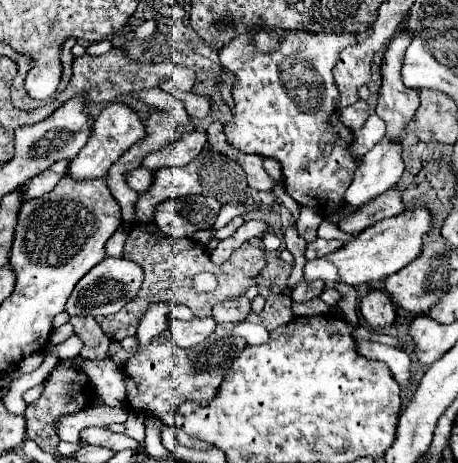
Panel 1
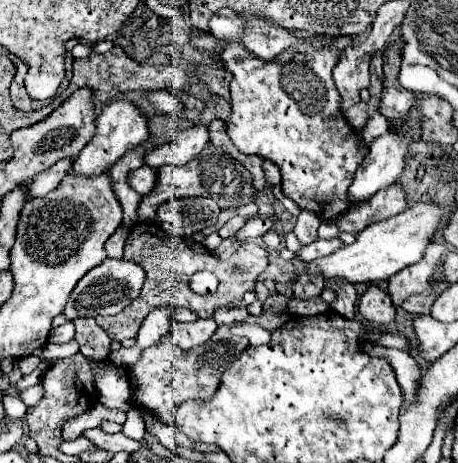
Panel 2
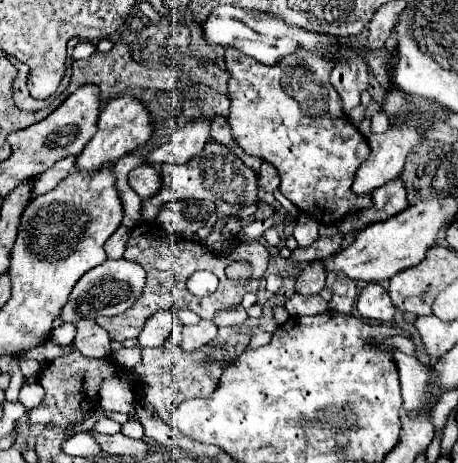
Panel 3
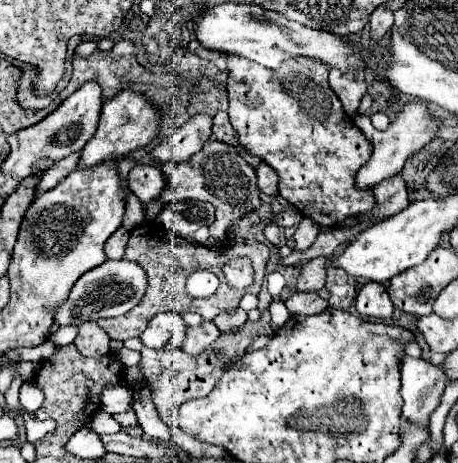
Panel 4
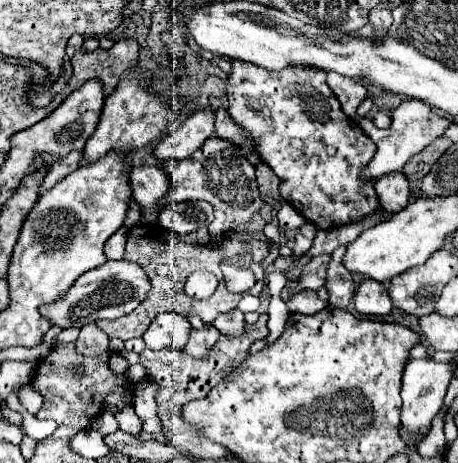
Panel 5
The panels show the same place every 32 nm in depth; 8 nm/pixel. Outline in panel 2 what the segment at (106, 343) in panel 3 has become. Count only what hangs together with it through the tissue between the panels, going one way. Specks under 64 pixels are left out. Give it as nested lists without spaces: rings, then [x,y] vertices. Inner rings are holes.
[[[76,318],[72,320],[72,324],[76,326],[76,340],[80,342],[80,354],[94,362],[106,360],[110,354],[112,340],[96,324],[96,320],[94,318]]]

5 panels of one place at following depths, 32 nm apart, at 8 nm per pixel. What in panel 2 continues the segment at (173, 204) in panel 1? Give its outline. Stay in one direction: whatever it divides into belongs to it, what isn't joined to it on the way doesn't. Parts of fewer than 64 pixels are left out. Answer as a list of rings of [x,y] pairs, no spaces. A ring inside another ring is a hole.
[[[174,198],[158,206],[156,220],[168,234],[190,238],[192,234],[216,224],[218,214],[220,214],[220,206],[212,198]]]

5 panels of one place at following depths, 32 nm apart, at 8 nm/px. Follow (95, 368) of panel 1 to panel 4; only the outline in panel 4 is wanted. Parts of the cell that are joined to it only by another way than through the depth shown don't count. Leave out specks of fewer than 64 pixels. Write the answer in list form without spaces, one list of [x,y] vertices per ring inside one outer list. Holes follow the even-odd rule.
[[[122,380],[122,384],[112,384],[112,386],[106,386],[102,390],[102,396],[100,396],[100,408],[108,414],[116,414],[116,412],[126,412],[132,408],[132,390],[128,390],[126,382]]]

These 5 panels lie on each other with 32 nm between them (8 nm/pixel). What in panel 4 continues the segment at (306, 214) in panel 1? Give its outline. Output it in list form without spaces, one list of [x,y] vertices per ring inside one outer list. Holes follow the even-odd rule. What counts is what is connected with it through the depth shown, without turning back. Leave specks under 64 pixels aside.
[[[302,218],[302,222],[296,226],[294,230],[294,240],[296,240],[296,250],[306,250],[312,246],[312,242],[318,236],[320,226],[316,222],[312,222],[312,218]]]

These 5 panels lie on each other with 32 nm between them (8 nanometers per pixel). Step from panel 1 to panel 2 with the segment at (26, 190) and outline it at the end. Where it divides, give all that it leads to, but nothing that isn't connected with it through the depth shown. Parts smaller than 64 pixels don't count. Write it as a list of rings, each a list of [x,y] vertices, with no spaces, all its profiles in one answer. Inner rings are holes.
[[[60,160],[56,162],[52,168],[44,170],[42,174],[38,174],[32,184],[28,186],[28,198],[36,198],[36,196],[46,196],[50,190],[54,190],[60,180],[68,174],[68,170],[72,170],[72,160]]]

